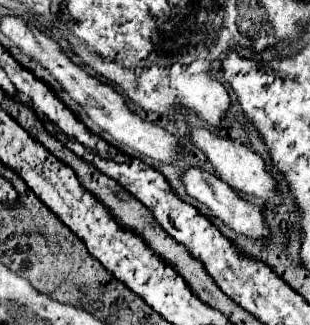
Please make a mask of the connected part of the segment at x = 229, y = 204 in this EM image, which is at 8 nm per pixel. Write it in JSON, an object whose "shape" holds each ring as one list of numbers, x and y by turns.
{"shape":[[192,167,192,169,182,171,180,181,182,181,186,193,188,193,192,199,204,203,220,221,224,221,224,223,226,223,230,229,234,229,236,233,242,233,242,235,246,235,246,237,250,237,250,239,262,239,262,237,270,235,270,231,268,231,266,223,264,223,264,217,262,217,260,209,258,209,256,205,250,205,248,201,240,199,238,193,236,193,232,187,228,187,222,179,218,179,216,175,210,175,208,171,204,171,204,169,200,169,200,167,196,167,196,169]]}

